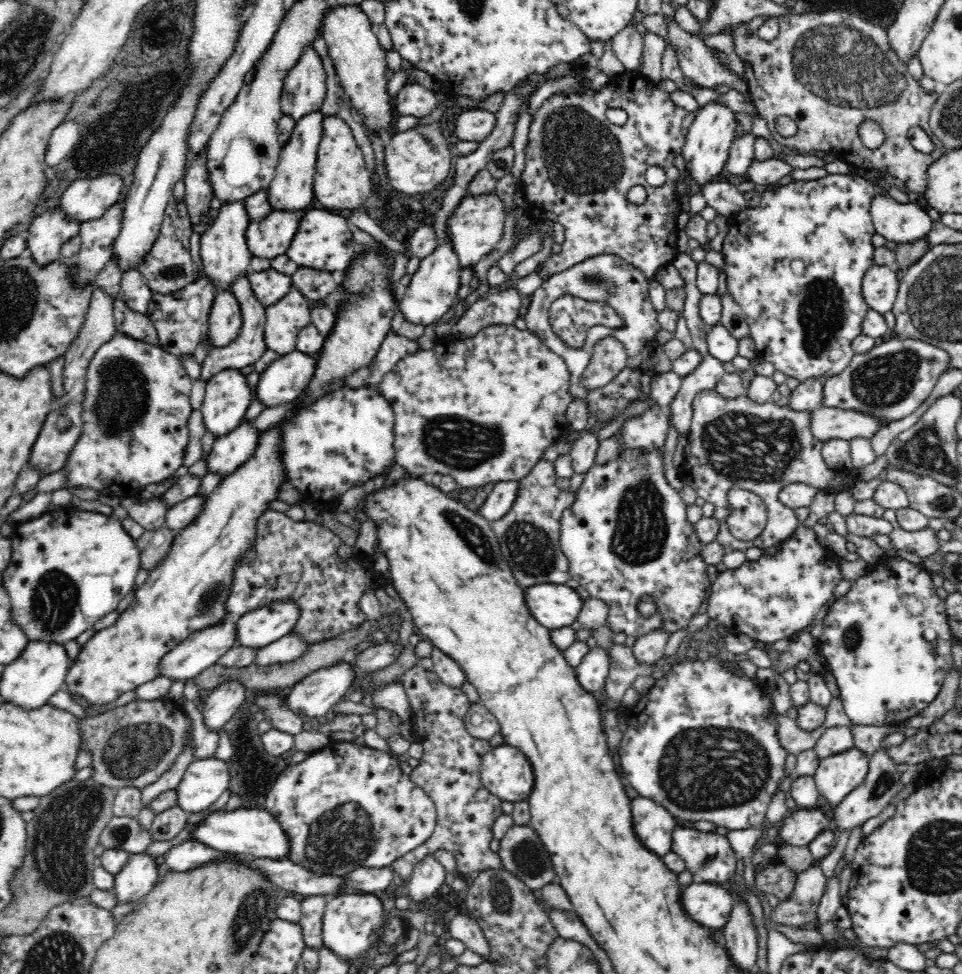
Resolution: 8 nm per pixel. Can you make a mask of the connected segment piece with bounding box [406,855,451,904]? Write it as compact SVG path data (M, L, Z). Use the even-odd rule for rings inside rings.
M428 855L414 867L411 877L406 882L410 902L422 904L430 896L435 895L438 888L450 878L444 866L440 865L432 855Z

